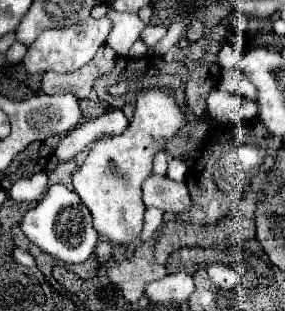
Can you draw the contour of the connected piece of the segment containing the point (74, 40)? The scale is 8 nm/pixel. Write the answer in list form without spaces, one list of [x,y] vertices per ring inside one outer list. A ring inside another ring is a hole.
[[[88,19],[80,25],[64,27],[64,29],[44,29],[38,39],[28,47],[28,53],[24,55],[24,67],[28,73],[46,73],[46,71],[56,71],[56,73],[72,73],[86,65],[94,53],[104,45],[104,39],[110,31],[110,19]]]

